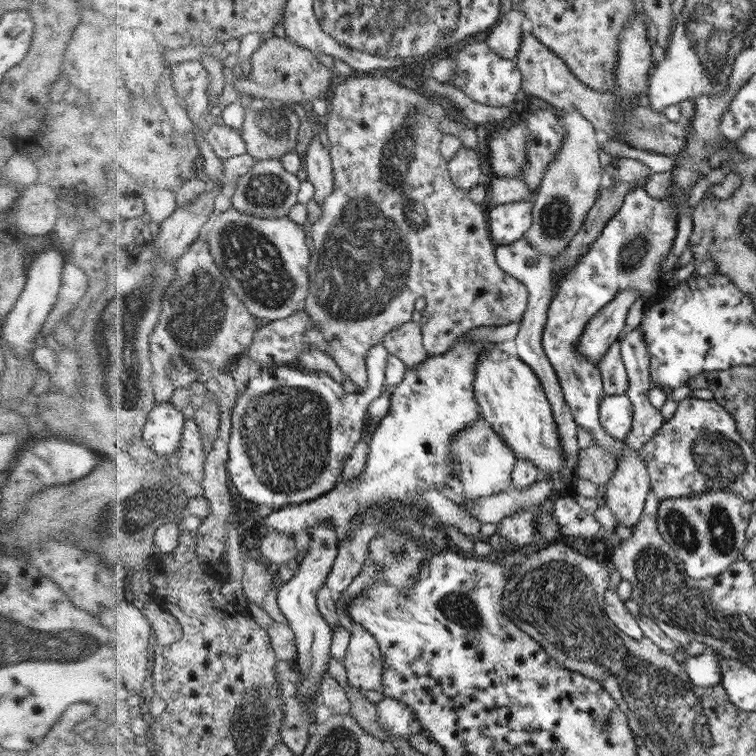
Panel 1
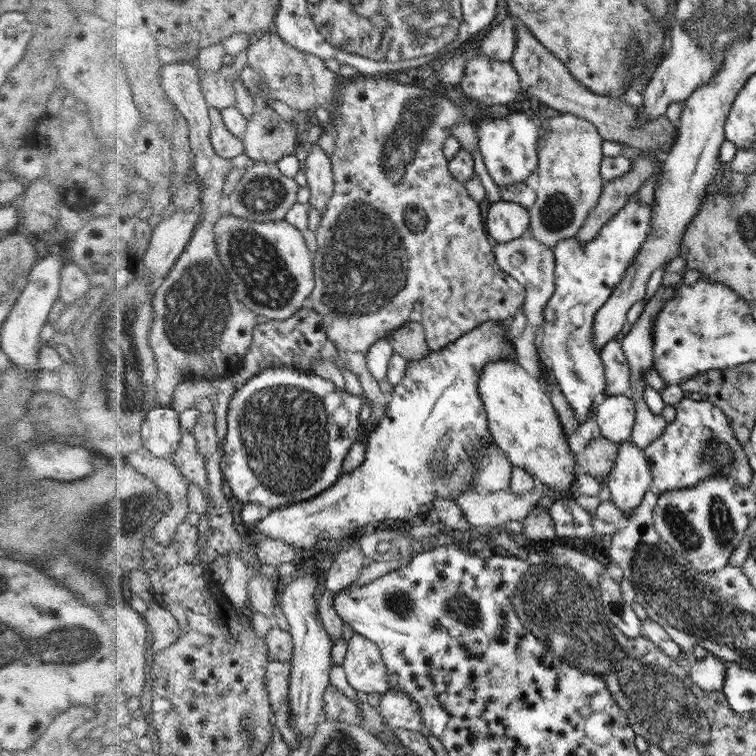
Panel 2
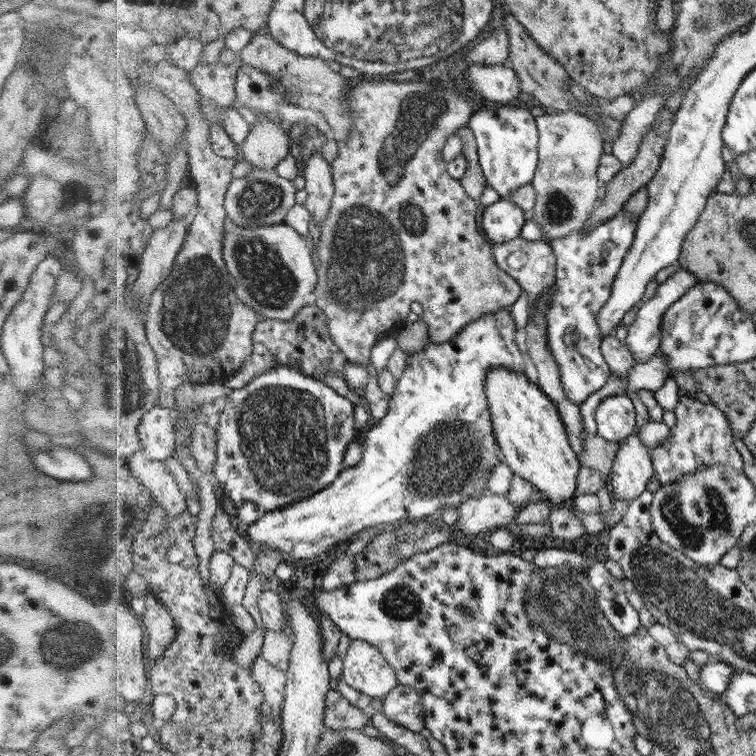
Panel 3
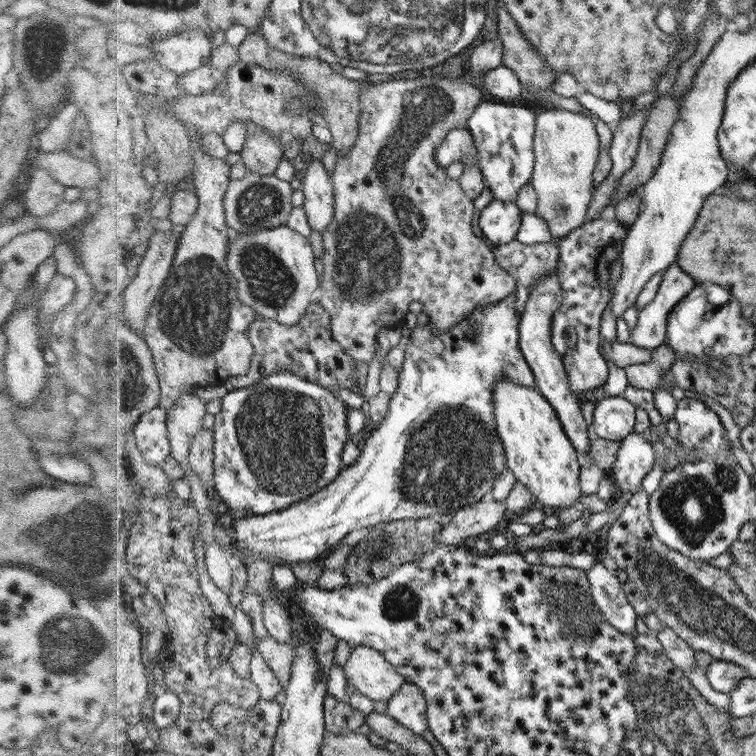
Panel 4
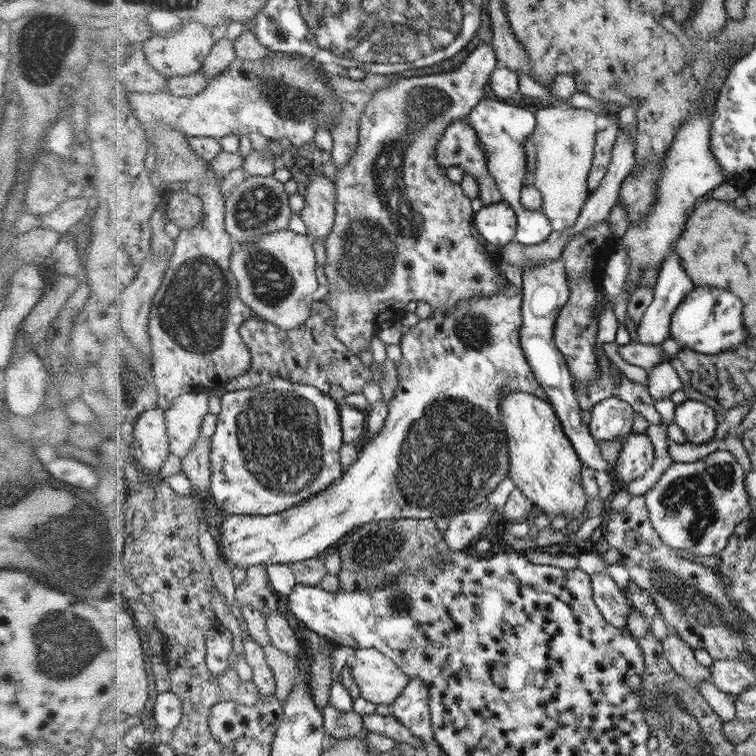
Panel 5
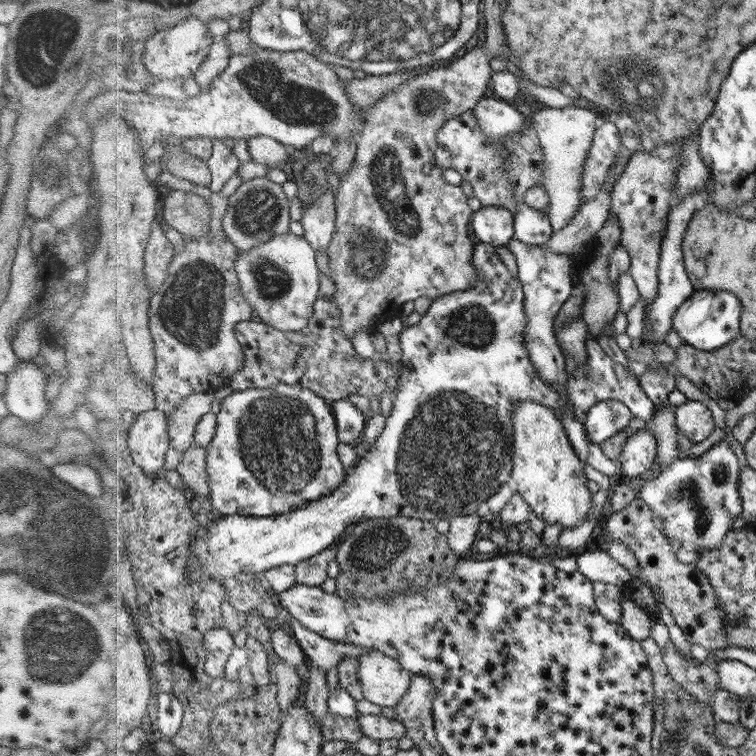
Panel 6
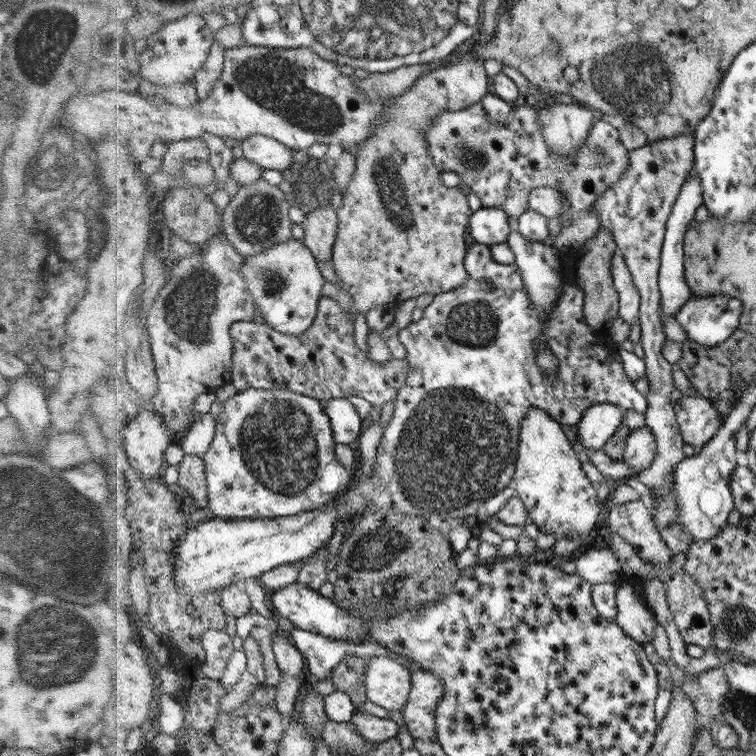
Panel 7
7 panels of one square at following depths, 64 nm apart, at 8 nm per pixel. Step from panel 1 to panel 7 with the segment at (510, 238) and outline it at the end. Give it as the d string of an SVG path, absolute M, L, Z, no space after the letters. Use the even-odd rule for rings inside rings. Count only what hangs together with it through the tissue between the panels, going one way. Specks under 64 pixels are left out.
M482 207L471 216L471 233L475 243L493 245L507 242L513 228L510 215L500 208Z

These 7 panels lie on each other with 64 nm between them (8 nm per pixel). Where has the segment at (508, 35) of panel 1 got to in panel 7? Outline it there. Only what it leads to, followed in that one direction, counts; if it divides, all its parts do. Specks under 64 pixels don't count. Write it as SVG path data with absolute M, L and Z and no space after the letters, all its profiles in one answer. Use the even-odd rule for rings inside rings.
M467 55L456 64L448 63L445 66L438 67L426 74L423 74L404 94L398 97L392 97L391 106L387 106L381 114L381 118L377 120L377 124L373 133L360 145L357 151L357 171L354 175L352 185L348 187L344 197L344 206L339 210L339 233L338 240L335 244L334 256L332 264L338 270L338 274L343 278L344 284L342 288L347 290L353 297L354 310L356 315L359 312L366 314L371 308L376 306L384 306L386 309L394 310L396 300L415 299L424 293L437 294L458 289L468 278L468 270L466 269L465 256L466 240L464 240L464 232L469 228L468 220L471 220L472 210L468 208L466 196L460 192L458 187L448 187L442 181L442 170L436 165L429 155L429 146L427 145L426 134L431 128L431 118L441 112L456 112L470 105L480 103L488 93L488 76L484 71L484 60L476 59L472 55Z

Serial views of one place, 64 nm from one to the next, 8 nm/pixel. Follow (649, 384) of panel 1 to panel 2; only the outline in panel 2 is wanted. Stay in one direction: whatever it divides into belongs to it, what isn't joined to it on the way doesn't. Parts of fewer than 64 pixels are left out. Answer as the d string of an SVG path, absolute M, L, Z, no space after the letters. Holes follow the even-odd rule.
M688 270L683 274L681 283L677 285L672 284L671 286L662 285L656 291L656 293L651 297L650 300L645 304L642 313L636 320L636 322L631 326L629 333L624 335L622 340L622 348L624 349L624 354L629 360L630 365L631 380L629 386L631 391L628 394L632 394L632 402L636 402L636 424L634 424L635 430L632 431L630 440L642 449L648 447L653 440L656 440L660 434L664 433L667 423L662 415L654 415L646 403L644 403L644 397L642 397L642 392L646 390L646 383L643 380L643 372L648 370L648 367L653 366L653 322L655 321L655 316L662 310L662 307L671 299L676 296L677 291L682 285L690 286L694 284L701 278L701 272L699 270Z

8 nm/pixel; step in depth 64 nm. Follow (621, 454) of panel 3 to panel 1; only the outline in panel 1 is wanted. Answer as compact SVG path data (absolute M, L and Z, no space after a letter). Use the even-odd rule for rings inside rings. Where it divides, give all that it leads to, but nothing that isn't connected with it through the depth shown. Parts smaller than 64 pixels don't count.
M627 448L626 458L617 462L616 471L612 473L610 480L602 489L602 503L616 516L616 521L626 527L636 526L643 516L643 508L647 494L651 492L651 477L648 474L647 466L642 460L639 452Z

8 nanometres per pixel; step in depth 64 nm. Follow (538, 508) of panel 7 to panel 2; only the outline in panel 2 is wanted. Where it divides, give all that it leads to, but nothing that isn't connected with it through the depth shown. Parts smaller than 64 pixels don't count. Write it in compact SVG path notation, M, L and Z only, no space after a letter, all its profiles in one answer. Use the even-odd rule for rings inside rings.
M497 360L496 362L489 362L483 369L479 383L479 394L482 399L482 406L486 408L487 423L490 424L488 432L494 439L494 443L514 464L514 467L520 467L524 471L531 472L538 484L555 491L556 499L562 497L564 492L568 492L568 488L576 476L576 472L574 472L576 462L574 462L570 448L566 444L564 430L560 436L562 424L559 422L558 412L540 379L536 379L534 375L528 373L522 363L512 360Z

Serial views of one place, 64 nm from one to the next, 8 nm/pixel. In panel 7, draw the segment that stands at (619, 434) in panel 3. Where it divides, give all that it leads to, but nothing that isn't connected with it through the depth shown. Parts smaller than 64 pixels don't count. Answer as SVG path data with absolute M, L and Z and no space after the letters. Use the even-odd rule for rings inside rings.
M611 403L598 404L588 409L577 425L580 445L594 451L603 449L624 422L624 412L620 412L622 409Z

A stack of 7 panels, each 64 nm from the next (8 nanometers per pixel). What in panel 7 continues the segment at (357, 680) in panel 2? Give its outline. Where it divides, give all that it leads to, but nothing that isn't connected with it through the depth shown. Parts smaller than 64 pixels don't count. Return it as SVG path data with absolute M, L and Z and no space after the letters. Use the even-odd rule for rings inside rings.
M372 657L367 660L367 700L386 708L402 710L411 694L411 671L389 657Z

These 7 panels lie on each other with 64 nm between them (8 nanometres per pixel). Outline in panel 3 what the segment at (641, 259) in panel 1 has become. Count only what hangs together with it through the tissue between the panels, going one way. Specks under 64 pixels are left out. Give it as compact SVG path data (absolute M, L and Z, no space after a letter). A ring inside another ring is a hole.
M620 211L589 231L578 230L550 242L556 257L555 289L546 311L547 341L559 366L562 392L580 406L606 384L611 369L602 353L599 312L611 296L611 286L634 245L640 214Z

